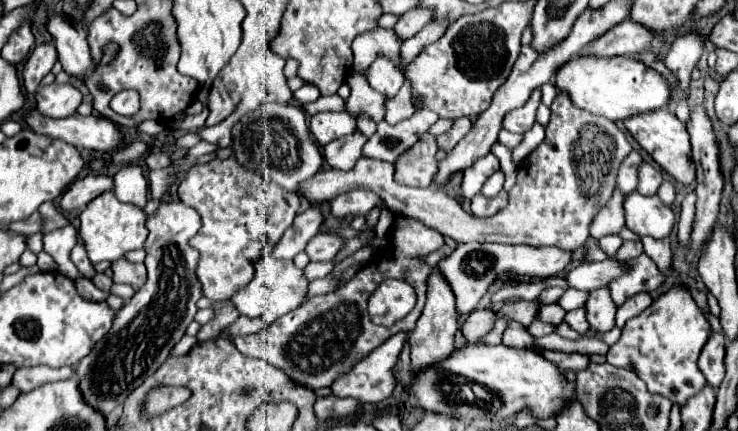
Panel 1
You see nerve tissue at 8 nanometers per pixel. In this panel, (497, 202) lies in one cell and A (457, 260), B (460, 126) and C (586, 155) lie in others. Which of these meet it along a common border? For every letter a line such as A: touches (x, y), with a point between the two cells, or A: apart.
A: apart
B: apart
C: touches (495, 212)

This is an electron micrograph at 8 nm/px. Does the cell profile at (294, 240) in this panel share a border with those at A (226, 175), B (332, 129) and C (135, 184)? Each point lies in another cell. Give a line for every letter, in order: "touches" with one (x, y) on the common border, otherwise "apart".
A: touches (283, 232)
B: apart
C: apart

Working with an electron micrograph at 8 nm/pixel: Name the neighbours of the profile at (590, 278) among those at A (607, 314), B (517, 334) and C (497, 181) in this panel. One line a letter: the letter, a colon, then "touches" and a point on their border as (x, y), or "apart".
A: touches (598, 287)
B: apart
C: apart

